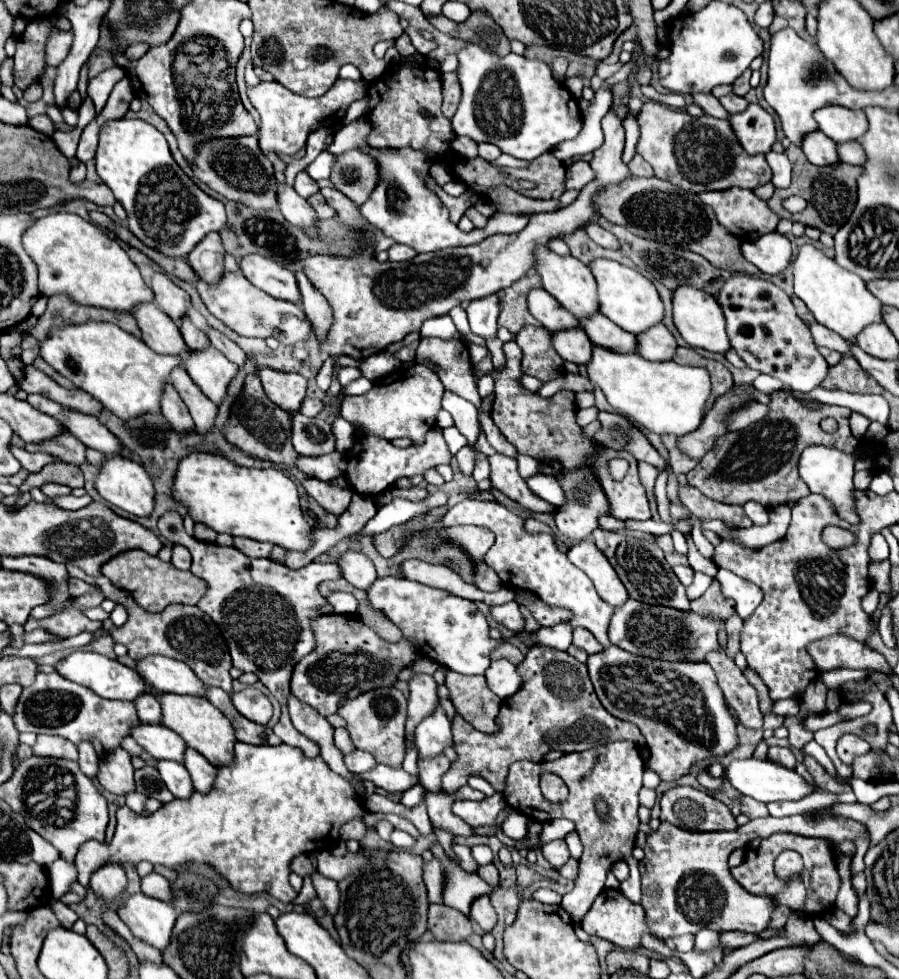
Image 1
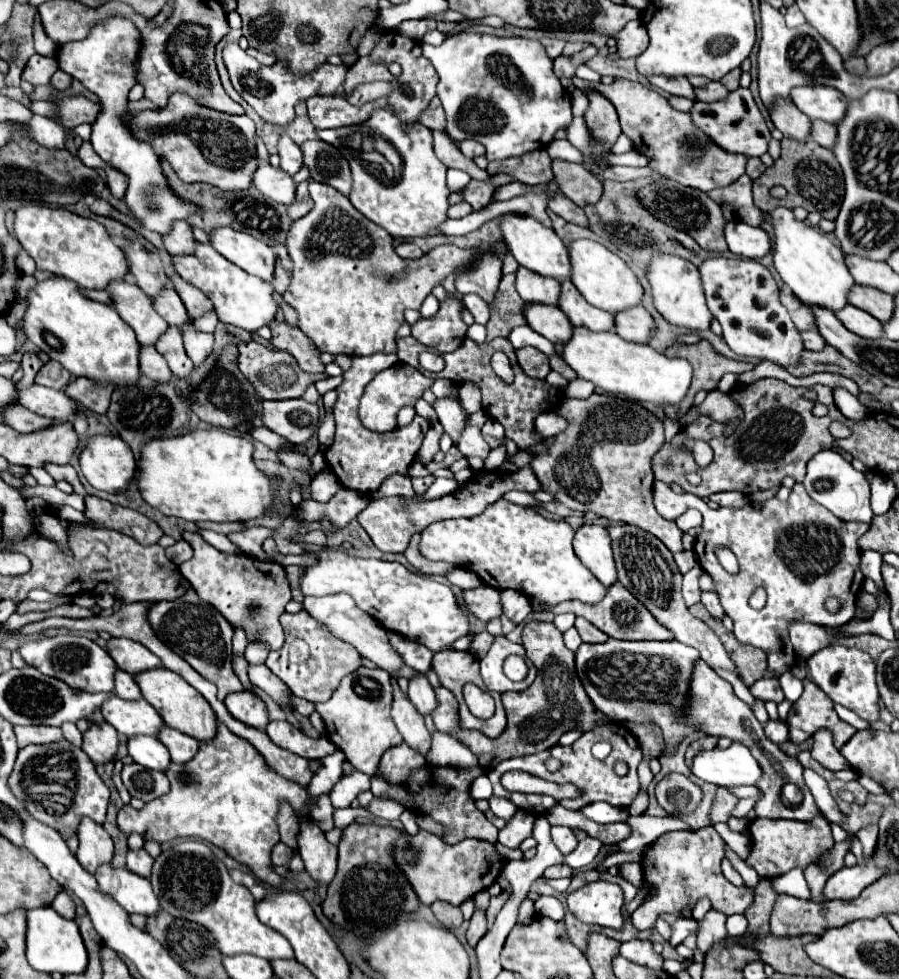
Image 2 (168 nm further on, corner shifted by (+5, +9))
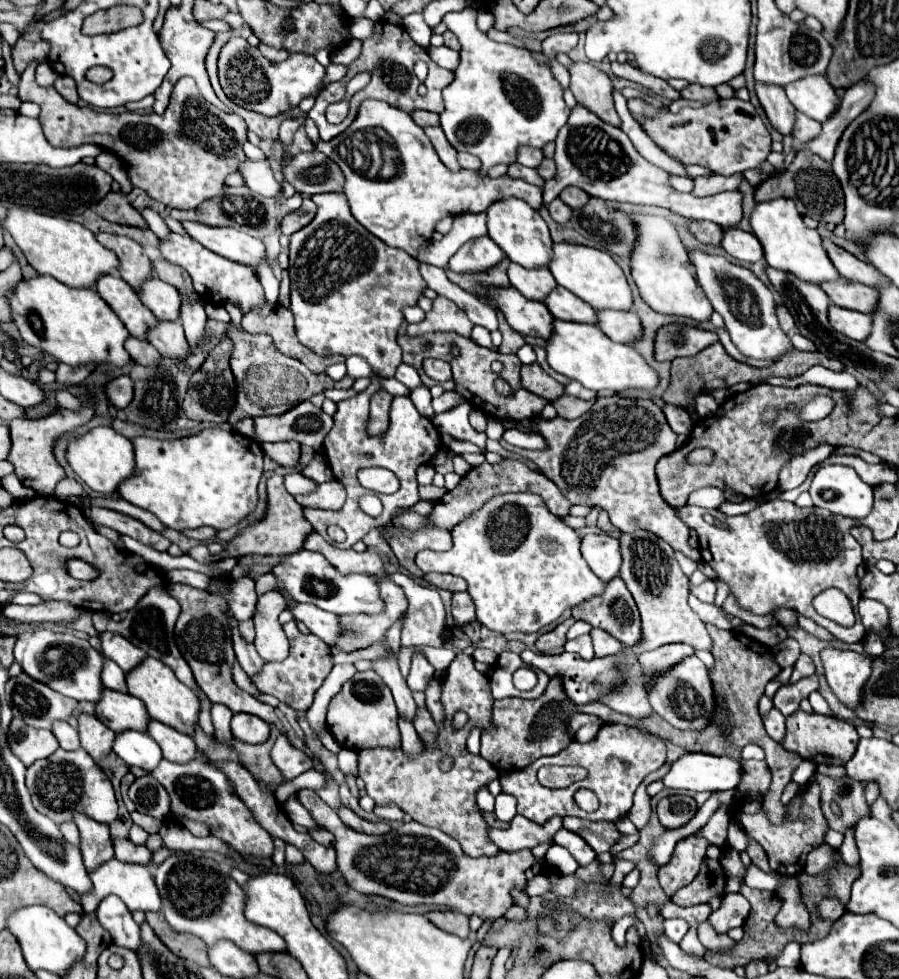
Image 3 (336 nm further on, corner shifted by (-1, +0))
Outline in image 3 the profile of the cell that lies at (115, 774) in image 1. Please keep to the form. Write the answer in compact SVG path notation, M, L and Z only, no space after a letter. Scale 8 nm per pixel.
M79 714L79 738L81 746L99 764L113 750L113 730L109 730L101 720L89 714Z

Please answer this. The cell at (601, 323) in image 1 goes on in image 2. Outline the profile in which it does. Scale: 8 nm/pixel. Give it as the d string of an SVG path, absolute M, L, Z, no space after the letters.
M571 281L561 283L561 295L559 295L557 307L577 327L587 327L591 331L613 331L615 329L613 315L589 305Z

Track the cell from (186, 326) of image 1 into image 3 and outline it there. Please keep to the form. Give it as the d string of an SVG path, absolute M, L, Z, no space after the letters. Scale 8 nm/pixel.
M151 278L141 286L141 302L159 318L167 322L179 320L181 294L167 282Z

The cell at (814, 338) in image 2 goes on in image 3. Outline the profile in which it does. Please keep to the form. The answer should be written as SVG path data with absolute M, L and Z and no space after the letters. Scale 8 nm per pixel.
M793 334L791 336L791 342L793 342L793 346L797 348L797 350L805 350L805 352L815 352L815 344L809 340L809 338L805 338L805 336L801 336L801 334Z

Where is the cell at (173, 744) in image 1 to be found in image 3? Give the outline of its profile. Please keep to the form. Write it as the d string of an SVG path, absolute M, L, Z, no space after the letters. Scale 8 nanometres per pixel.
M103 690L101 702L97 702L97 718L117 732L127 732L129 728L137 732L147 732L149 714L145 712L145 704L131 694L121 694L113 690Z

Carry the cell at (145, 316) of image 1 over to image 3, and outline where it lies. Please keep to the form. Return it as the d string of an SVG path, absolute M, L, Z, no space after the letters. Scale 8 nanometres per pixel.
M117 274L103 276L97 280L99 296L111 306L111 310L119 316L131 336L139 340L147 340L147 332L157 326L157 318L153 312L139 300L139 294L125 284Z

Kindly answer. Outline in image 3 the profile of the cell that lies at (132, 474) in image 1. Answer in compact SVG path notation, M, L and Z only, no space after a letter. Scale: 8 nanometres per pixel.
M93 428L83 438L77 438L75 442L71 442L67 448L67 462L79 474L79 478L93 492L99 492L99 494L117 492L119 484L129 480L135 470L133 444L125 436L117 434L113 428Z

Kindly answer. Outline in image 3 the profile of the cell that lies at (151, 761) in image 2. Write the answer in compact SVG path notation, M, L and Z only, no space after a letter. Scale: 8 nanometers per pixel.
M135 730L117 734L113 752L129 766L143 768L145 772L153 772L153 768L157 768L157 764L163 760L159 744L153 742L149 734L141 734Z

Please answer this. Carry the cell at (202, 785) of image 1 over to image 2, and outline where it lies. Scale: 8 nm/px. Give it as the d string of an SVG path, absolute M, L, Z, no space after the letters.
M163 725L157 733L157 739L169 749L169 755L171 755L171 761L175 763L187 763L187 759L193 759L195 757L195 751L199 749L199 741L177 731L177 729L171 729L167 725Z

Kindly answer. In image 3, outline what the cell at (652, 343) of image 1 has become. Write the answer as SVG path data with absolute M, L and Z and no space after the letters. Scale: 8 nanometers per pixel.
M597 312L599 328L613 340L621 344L635 344L643 336L643 324L635 312Z

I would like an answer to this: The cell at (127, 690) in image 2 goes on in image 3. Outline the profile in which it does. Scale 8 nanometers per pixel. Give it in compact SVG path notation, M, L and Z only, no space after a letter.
M105 658L105 666L103 666L101 678L103 678L103 684L109 690L115 690L115 692L121 692L121 694L129 694L127 680L125 680L125 672L113 660L107 660Z

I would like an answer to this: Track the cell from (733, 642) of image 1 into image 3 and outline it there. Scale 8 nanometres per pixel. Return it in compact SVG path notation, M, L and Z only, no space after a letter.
M707 580L703 582L701 586L691 586L691 592L701 600L701 602L707 602L707 604L713 604L715 602L715 582L713 580Z

